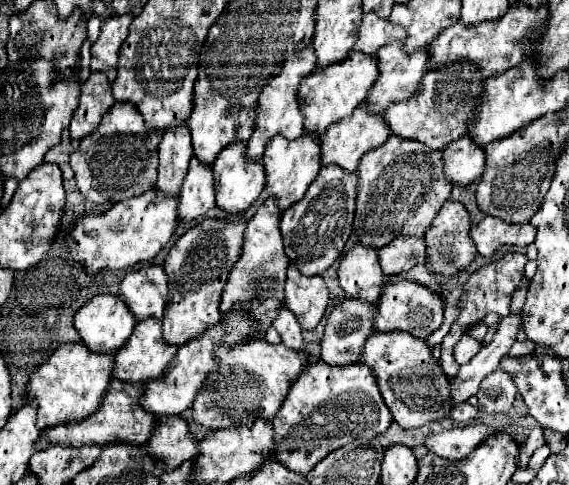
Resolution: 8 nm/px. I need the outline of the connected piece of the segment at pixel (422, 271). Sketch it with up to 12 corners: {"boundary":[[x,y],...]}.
{"boundary":[[425,265],[413,267],[409,273],[385,277],[385,283],[413,279],[421,285],[441,291],[437,281]]}

